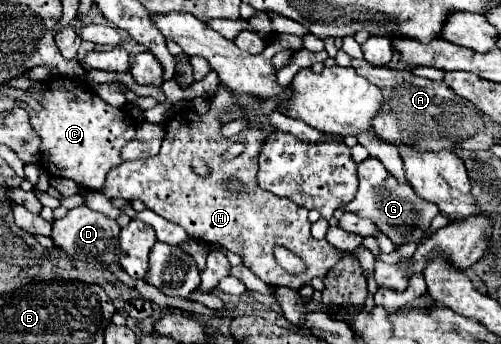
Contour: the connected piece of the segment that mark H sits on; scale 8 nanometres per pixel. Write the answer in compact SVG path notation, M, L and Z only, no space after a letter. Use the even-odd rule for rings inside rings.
M220 86L216 94L210 98L210 112L198 114L194 110L176 112L166 130L172 130L170 136L164 138L160 152L148 160L122 162L112 172L108 172L104 188L100 190L106 198L124 198L134 200L140 198L150 210L160 214L162 218L182 226L190 238L202 240L206 244L220 244L228 252L242 256L242 264L250 268L262 282L272 286L290 286L300 290L312 278L324 278L328 270L334 268L338 258L344 256L342 250L334 248L326 240L316 240L310 234L308 210L300 208L288 198L280 198L272 192L264 192L256 182L258 172L258 152L260 142L266 138L266 130L260 126L250 126L244 132L236 134L234 140L226 140L220 134L218 116L228 110L242 110L244 106L228 94L226 86ZM242 142L244 152L224 162L220 152L224 152L230 144ZM194 158L206 160L210 166L210 176L200 178L194 174L190 162ZM224 180L240 180L244 192L228 192L224 188ZM284 246L304 260L306 270L302 274L288 274L274 258L274 248Z

